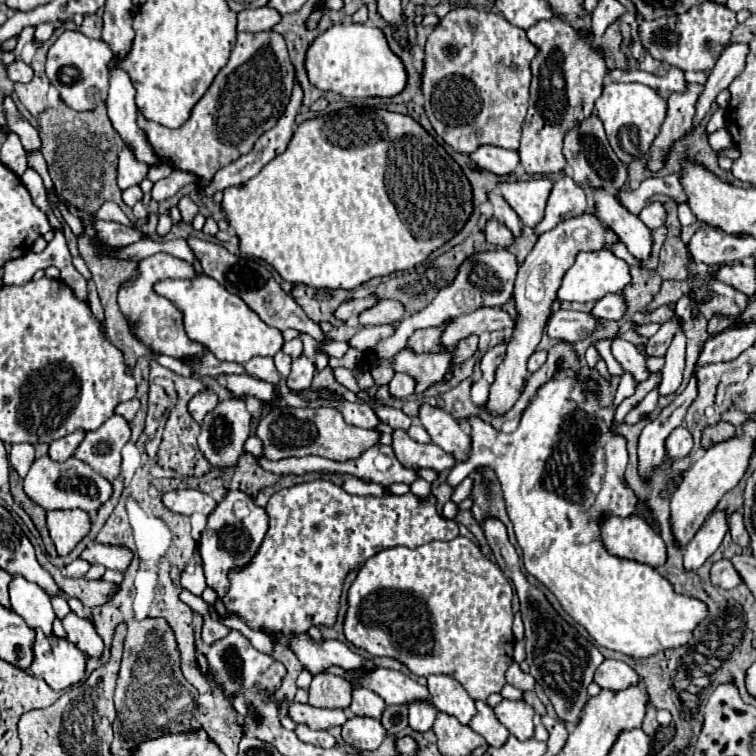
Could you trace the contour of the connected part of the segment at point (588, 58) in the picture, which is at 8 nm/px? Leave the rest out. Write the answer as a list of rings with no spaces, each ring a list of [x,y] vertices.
[[[552,17],[540,21],[526,31],[538,53],[532,59],[530,105],[522,125],[520,163],[528,175],[550,175],[564,171],[562,141],[564,135],[594,113],[594,101],[602,93],[606,63],[594,49],[592,39],[580,39],[576,31],[562,19]]]

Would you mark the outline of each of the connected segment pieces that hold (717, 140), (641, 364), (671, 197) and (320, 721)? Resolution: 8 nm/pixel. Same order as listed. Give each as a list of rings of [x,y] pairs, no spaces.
[[[718,129],[716,133],[712,133],[708,137],[708,143],[714,151],[720,151],[720,149],[726,149],[726,147],[732,147],[732,137],[726,129]]]
[[[614,339],[612,355],[622,365],[622,369],[626,373],[630,373],[638,383],[642,383],[650,377],[650,371],[646,367],[646,355],[642,355],[632,343],[628,343],[624,339]]]
[[[678,173],[666,177],[648,177],[636,191],[618,191],[614,193],[614,197],[618,197],[618,201],[622,201],[622,205],[626,205],[626,209],[630,209],[630,213],[634,215],[638,215],[646,205],[654,201],[686,201],[686,193],[678,181]]]
[[[292,703],[288,715],[296,723],[306,723],[310,729],[330,729],[336,725],[344,725],[348,715],[344,709],[316,709],[312,705]]]

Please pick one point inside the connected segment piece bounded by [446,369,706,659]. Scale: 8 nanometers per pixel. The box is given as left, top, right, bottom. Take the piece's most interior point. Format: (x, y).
(562, 471)

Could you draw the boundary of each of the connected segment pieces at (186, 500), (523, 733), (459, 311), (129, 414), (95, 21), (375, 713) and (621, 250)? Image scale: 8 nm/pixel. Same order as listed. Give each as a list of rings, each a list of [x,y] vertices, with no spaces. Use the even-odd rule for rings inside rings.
[[[196,489],[168,491],[162,501],[168,509],[182,513],[182,515],[190,515],[190,513],[196,513],[196,511],[210,515],[218,505],[208,493],[202,493],[202,491],[196,491]]]
[[[502,699],[496,707],[494,713],[498,717],[498,721],[520,741],[530,739],[534,733],[534,725],[532,725],[532,717],[534,717],[534,709],[532,705],[528,705],[524,699],[520,701],[510,701],[510,699]]]
[[[494,249],[494,251],[482,251],[482,253],[474,253],[470,255],[460,267],[458,273],[454,277],[454,281],[446,287],[442,287],[438,291],[438,295],[432,299],[432,303],[418,311],[416,315],[404,317],[396,329],[396,333],[384,341],[380,341],[374,351],[378,353],[378,357],[382,359],[392,359],[398,351],[402,351],[406,347],[406,339],[416,331],[416,329],[426,329],[426,327],[436,327],[442,321],[450,319],[450,317],[460,317],[466,313],[474,313],[480,307],[500,307],[504,305],[510,297],[512,297],[512,289],[514,289],[514,279],[516,279],[516,271],[518,271],[518,263],[516,257],[508,251],[508,249]]]
[[[130,399],[130,401],[126,401],[126,403],[120,403],[120,405],[116,407],[116,413],[122,415],[126,421],[132,421],[138,409],[140,409],[140,401],[138,401],[138,399]]]
[[[94,13],[94,15],[86,15],[84,21],[82,21],[82,25],[78,27],[78,31],[84,33],[86,37],[94,37],[94,39],[98,39],[100,33],[102,33],[102,17],[100,17],[98,13]]]
[[[354,687],[352,703],[350,703],[350,711],[354,715],[366,715],[366,717],[380,719],[384,705],[386,705],[384,699],[378,697],[374,691],[364,689],[364,687]]]
[[[614,241],[614,243],[612,243],[612,245],[608,245],[606,249],[608,249],[608,251],[612,251],[616,257],[624,259],[628,265],[640,265],[640,261],[636,261],[636,259],[628,253],[628,249],[626,249],[626,245],[622,245],[622,241]]]

